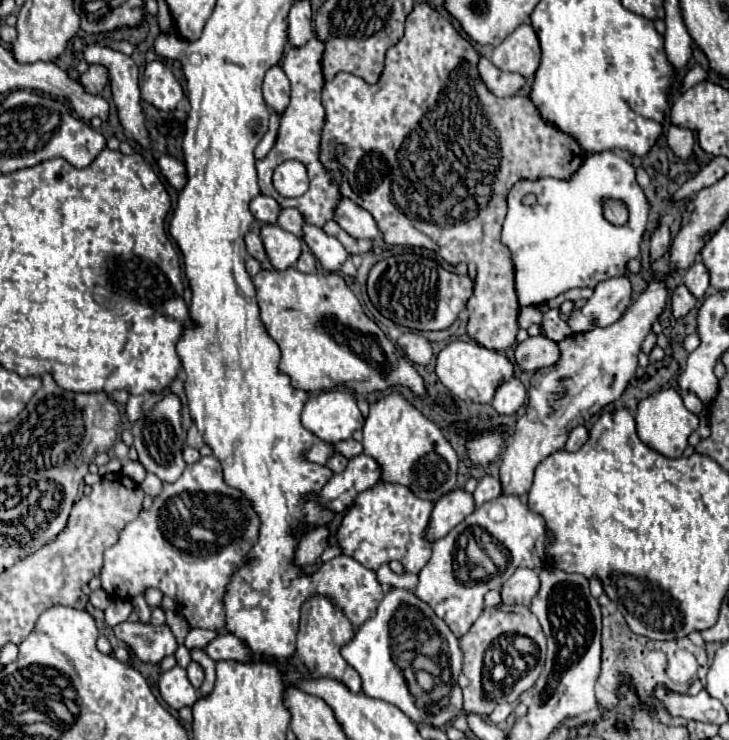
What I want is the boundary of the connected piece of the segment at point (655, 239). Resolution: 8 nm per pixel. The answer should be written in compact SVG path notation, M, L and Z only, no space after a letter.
M660 224L650 238L650 258L652 260L660 258L662 254L668 252L668 248L670 248L670 228L666 224Z

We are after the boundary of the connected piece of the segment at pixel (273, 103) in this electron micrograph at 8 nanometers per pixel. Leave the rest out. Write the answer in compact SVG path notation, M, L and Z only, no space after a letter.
M278 64L266 72L262 92L270 110L280 112L280 114L286 110L290 102L290 80Z

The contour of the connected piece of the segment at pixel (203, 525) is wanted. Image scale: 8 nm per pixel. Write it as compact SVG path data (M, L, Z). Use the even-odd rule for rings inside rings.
M216 456L200 458L196 464L188 464L176 482L164 482L162 492L154 498L150 508L142 508L138 518L128 522L120 532L120 540L104 552L104 566L100 570L102 590L116 600L130 600L144 594L148 588L158 588L164 596L176 602L176 612L182 614L192 628L224 630L224 606L222 596L232 570L244 564L246 552L258 538L258 516L250 508L250 502L230 488L222 478L222 466Z

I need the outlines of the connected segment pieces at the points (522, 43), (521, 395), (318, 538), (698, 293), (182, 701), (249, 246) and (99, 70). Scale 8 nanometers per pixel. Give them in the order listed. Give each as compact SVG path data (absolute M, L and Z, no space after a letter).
M518 26L500 46L494 48L492 64L504 72L516 72L524 78L534 76L540 64L540 44L532 26Z
M518 376L508 382L502 382L492 398L492 406L500 414L514 414L526 400L526 388Z
M320 526L320 528L304 534L298 542L298 548L294 554L294 564L298 564L298 566L312 564L316 558L320 558L320 554L328 548L328 544L330 544L328 526Z
M694 262L688 268L686 276L684 276L684 284L696 298L702 298L706 288L708 288L708 270L706 270L706 266L702 262Z
M174 666L172 670L162 672L158 688L160 688L164 702L174 710L180 710L184 706L192 706L198 700L198 692L190 684L186 670L180 666Z
M254 232L246 234L246 250L258 262L266 262L266 252L264 252L264 246L262 246L262 240L258 234L254 234Z
M92 64L82 76L80 76L80 84L84 86L86 92L90 94L100 94L104 90L104 86L108 84L110 76L108 76L108 70L100 64Z

